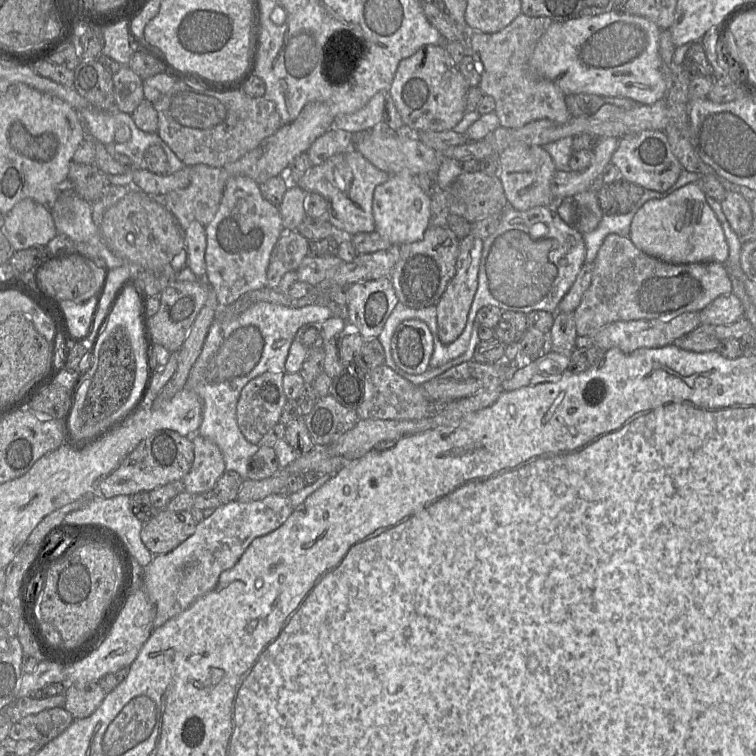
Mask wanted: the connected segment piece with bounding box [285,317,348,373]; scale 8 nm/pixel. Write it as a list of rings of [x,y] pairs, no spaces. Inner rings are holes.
[[[331,317],[322,323],[308,323],[297,331],[285,363],[286,373],[298,373],[307,356],[317,348],[323,348],[331,339],[341,338],[347,331],[344,318]]]

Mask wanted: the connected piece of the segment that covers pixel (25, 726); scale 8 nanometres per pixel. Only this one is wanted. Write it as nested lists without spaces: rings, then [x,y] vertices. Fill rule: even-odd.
[[[50,708],[13,723],[7,740],[34,740],[46,745],[64,732],[73,721],[74,717],[64,708]]]

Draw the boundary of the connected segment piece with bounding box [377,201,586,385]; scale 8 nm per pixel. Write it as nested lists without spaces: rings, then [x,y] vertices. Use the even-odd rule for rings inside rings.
[[[557,203],[537,206],[525,211],[507,207],[502,213],[497,229],[483,240],[482,255],[478,270],[478,286],[471,304],[467,322],[461,335],[450,344],[443,344],[437,333],[436,305],[412,309],[398,302],[387,319],[378,340],[383,346],[385,363],[396,374],[414,385],[423,383],[443,374],[450,368],[473,359],[478,337],[478,323],[474,322],[477,312],[484,306],[495,306],[501,311],[529,313],[543,310],[555,314],[559,302],[574,283],[585,262],[586,247],[582,234],[575,226],[566,224],[557,213]],[[405,320],[423,321],[433,339],[433,354],[429,367],[420,375],[401,370],[391,353],[391,339],[397,326]]]

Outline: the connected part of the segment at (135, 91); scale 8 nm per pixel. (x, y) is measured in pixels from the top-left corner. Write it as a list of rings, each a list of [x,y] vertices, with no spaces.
[[[122,65],[112,80],[117,109],[131,115],[144,99],[143,79],[129,65]]]

